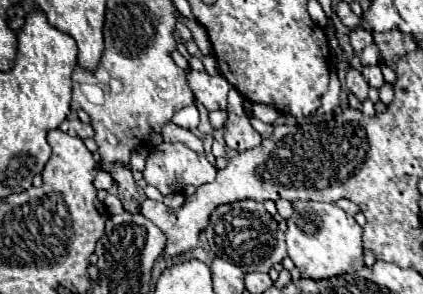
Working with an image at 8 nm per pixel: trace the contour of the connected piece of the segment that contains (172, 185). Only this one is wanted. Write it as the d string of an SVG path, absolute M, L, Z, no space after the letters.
M161 143L157 145L149 157L147 157L147 165L143 169L143 179L157 187L163 195L169 195L169 193L177 193L177 191L183 191L185 185L205 185L205 183L211 183L217 175L217 169L207 161L207 157L191 151L187 145L183 143Z

